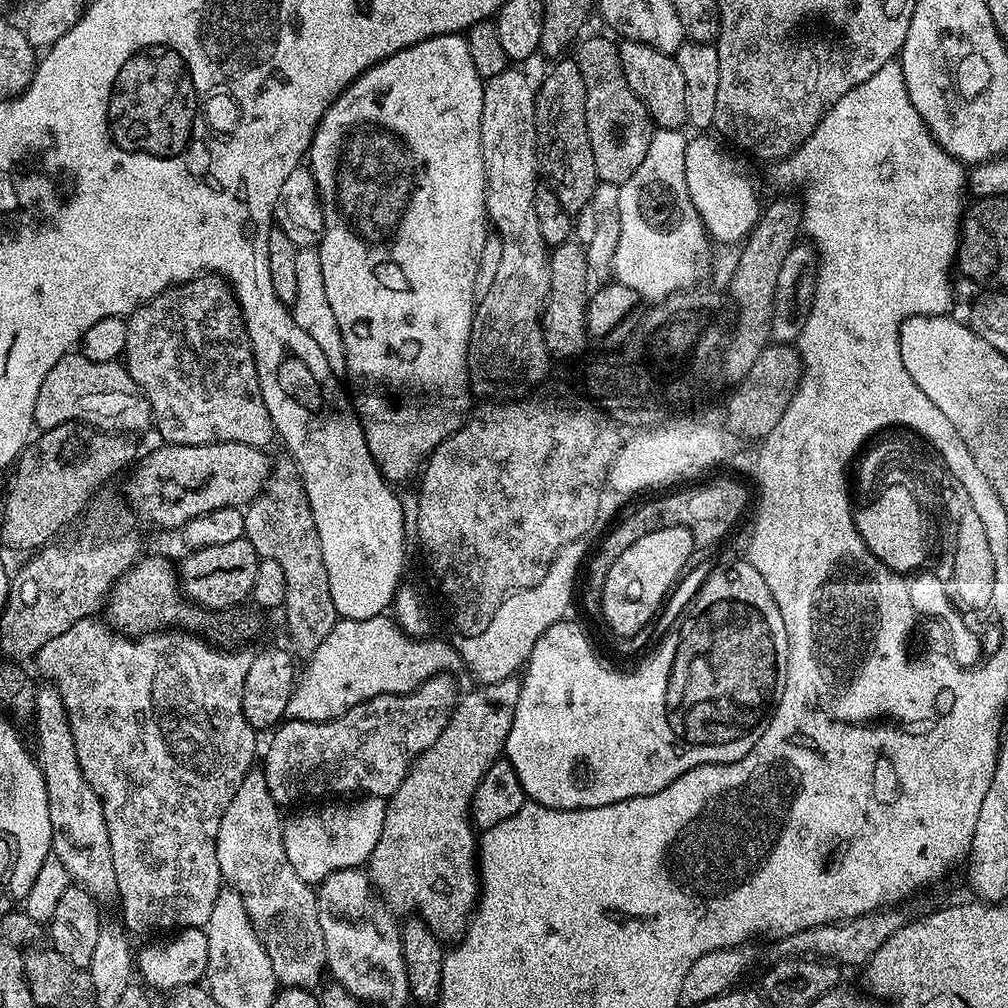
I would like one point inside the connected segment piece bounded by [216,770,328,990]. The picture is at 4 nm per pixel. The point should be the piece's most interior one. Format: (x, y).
(251, 853)

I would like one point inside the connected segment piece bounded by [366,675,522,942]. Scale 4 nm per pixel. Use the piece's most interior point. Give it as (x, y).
(426, 863)

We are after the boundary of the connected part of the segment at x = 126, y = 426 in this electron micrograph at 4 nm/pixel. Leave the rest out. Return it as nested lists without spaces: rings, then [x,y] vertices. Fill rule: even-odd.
[[[69,354],[56,363],[54,370],[46,374],[34,406],[37,429],[53,428],[71,420],[90,424],[101,432],[121,434],[137,434],[153,427],[150,402],[130,378],[127,367],[120,362],[90,362],[82,354]]]

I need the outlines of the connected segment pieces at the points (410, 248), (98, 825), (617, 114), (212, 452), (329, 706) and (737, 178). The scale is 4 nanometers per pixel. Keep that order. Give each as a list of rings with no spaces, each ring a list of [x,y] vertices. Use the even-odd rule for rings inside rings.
[[[451,32],[445,36],[426,38],[406,50],[398,50],[390,58],[368,68],[349,88],[345,88],[339,98],[332,101],[332,105],[325,110],[320,125],[316,127],[316,133],[312,135],[312,144],[308,147],[306,164],[316,180],[316,190],[320,193],[320,203],[324,209],[324,233],[318,241],[322,283],[326,286],[326,299],[330,302],[330,310],[334,310],[338,330],[342,330],[348,367],[347,379],[352,379],[356,384],[369,380],[372,384],[385,384],[388,388],[401,388],[404,391],[360,392],[354,396],[354,407],[357,416],[360,417],[366,446],[385,480],[396,486],[403,480],[410,479],[412,475],[417,475],[422,461],[431,456],[432,451],[464,423],[469,411],[468,343],[472,333],[474,311],[472,287],[482,246],[490,235],[488,207],[484,197],[484,159],[480,137],[484,86],[485,81],[481,80],[478,70],[474,70],[474,61],[470,59],[470,46],[466,46],[463,35]]]
[[[54,686],[43,687],[39,687],[34,696],[35,751],[46,782],[52,852],[62,862],[62,866],[66,866],[69,881],[85,888],[91,896],[115,897],[118,893],[118,878],[114,874],[114,858],[110,854],[110,834],[104,817],[104,804],[98,794],[94,794],[90,782],[86,782],[82,766],[78,766],[77,746],[74,745],[68,712],[60,692]]]
[[[604,36],[583,40],[575,45],[574,59],[578,70],[582,70],[582,82],[586,82],[586,130],[590,134],[590,150],[594,150],[596,178],[606,184],[625,184],[630,174],[638,170],[642,158],[646,158],[654,125],[646,106],[630,90],[622,74],[617,41]]]
[[[238,442],[161,443],[159,447],[149,456],[141,455],[131,469],[127,501],[137,521],[144,523],[145,520],[156,528],[179,530],[198,514],[206,514],[215,508],[240,508],[251,504],[263,492],[274,467],[264,448]]]
[[[387,615],[361,620],[337,619],[330,634],[326,634],[326,638],[322,638],[322,646],[318,646],[318,650],[314,650],[314,654],[307,657],[305,664],[308,665],[305,668],[303,665],[302,671],[299,673],[296,686],[290,694],[287,719],[309,720],[310,722],[333,720],[346,714],[346,710],[383,692],[386,694],[412,692],[431,676],[456,674],[456,671],[461,671],[462,661],[459,651],[453,645],[451,648],[444,640],[432,639],[405,636],[403,630]]]
[[[696,134],[684,145],[684,181],[690,198],[704,224],[704,231],[713,241],[732,244],[743,241],[758,222],[762,203],[756,197],[756,188],[744,168],[728,152],[723,152],[708,134]]]

